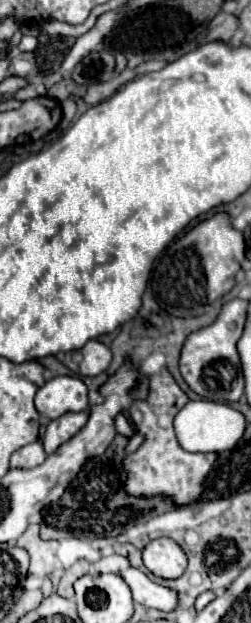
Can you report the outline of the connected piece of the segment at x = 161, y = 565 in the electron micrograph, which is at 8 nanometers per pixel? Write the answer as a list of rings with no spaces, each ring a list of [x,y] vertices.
[[[171,538],[151,540],[143,548],[143,562],[151,574],[165,580],[179,578],[187,568],[187,556]]]

